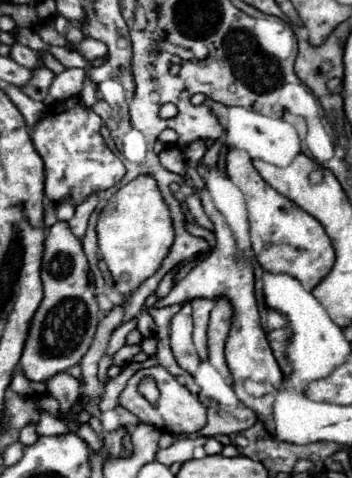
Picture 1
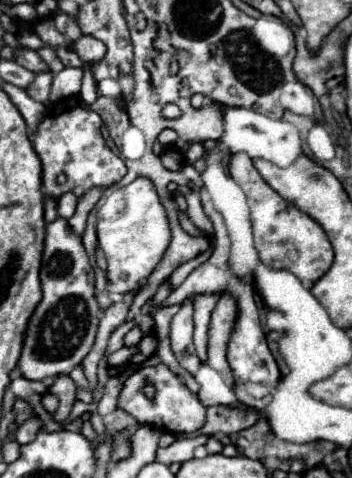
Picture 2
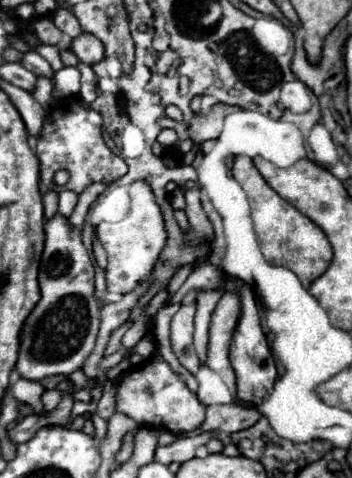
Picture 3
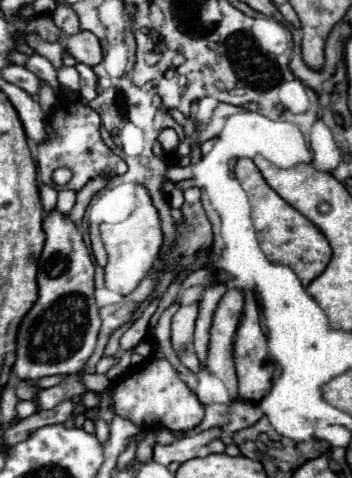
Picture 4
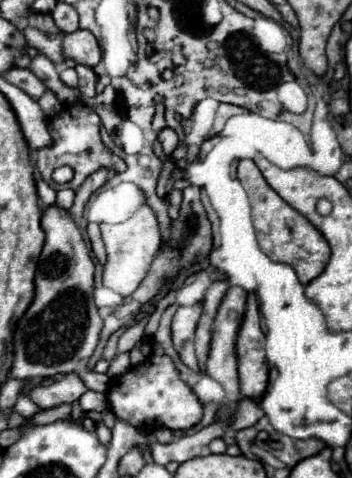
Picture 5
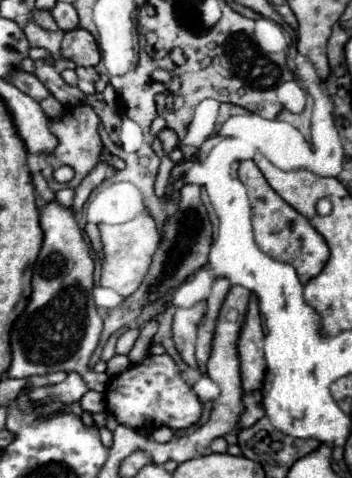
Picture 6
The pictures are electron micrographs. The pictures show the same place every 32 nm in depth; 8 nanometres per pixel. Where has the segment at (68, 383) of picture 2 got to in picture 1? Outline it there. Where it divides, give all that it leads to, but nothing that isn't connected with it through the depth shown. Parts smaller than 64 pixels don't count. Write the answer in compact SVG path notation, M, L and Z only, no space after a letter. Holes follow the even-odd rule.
M60 372L47 382L47 391L50 394L60 395L60 414L58 418L66 418L66 414L72 410L72 404L80 396L80 384L74 380L68 372Z

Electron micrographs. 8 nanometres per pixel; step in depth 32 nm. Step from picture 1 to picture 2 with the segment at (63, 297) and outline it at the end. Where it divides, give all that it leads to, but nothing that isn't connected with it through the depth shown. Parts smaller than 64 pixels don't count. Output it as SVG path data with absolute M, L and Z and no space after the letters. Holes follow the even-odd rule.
M58 216L54 222L46 224L42 256L42 300L28 320L22 354L18 360L18 370L28 380L44 380L48 376L70 374L72 368L80 366L94 344L100 322L100 306L92 294L94 270L88 262L88 254L82 246L80 236L74 234L64 218Z

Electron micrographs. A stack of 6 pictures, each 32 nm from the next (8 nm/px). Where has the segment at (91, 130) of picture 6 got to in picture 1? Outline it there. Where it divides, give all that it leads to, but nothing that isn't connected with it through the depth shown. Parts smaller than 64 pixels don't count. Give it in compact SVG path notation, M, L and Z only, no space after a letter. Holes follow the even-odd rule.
M72 96L58 106L50 106L50 110L58 112L46 114L32 128L34 148L44 162L46 198L50 202L62 202L66 198L72 198L74 204L80 204L84 196L108 190L116 182L120 182L120 178L126 174L126 168L100 136L102 128L100 116L94 110L86 108L78 96Z

